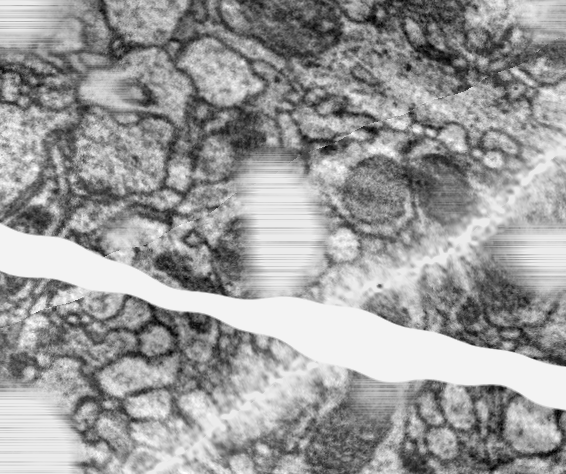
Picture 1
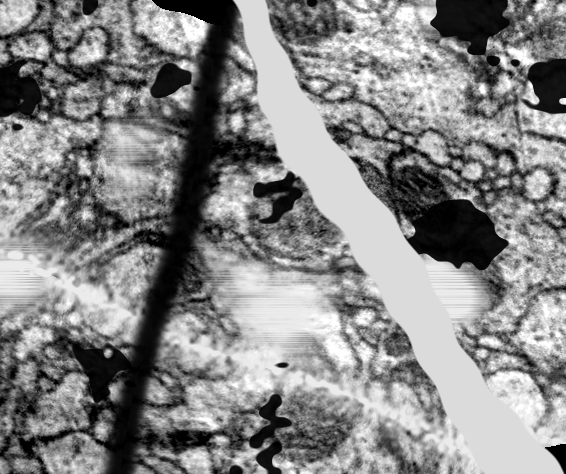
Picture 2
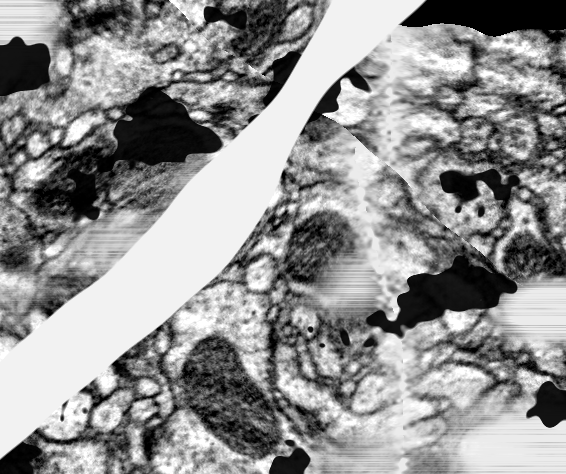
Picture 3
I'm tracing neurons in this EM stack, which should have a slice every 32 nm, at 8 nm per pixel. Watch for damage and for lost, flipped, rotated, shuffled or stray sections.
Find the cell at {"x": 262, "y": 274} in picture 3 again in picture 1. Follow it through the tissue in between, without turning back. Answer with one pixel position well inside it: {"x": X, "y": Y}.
{"x": 343, "y": 244}

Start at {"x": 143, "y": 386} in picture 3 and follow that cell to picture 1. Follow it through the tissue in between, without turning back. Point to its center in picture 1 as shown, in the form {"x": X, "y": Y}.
{"x": 426, "y": 404}

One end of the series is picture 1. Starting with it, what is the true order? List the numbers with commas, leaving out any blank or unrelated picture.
1, 2, 3

